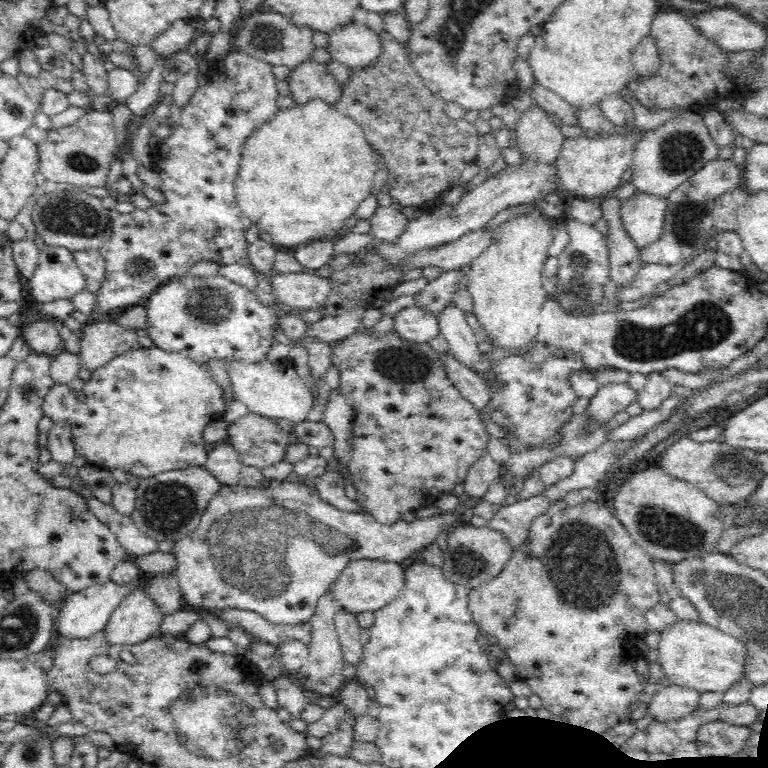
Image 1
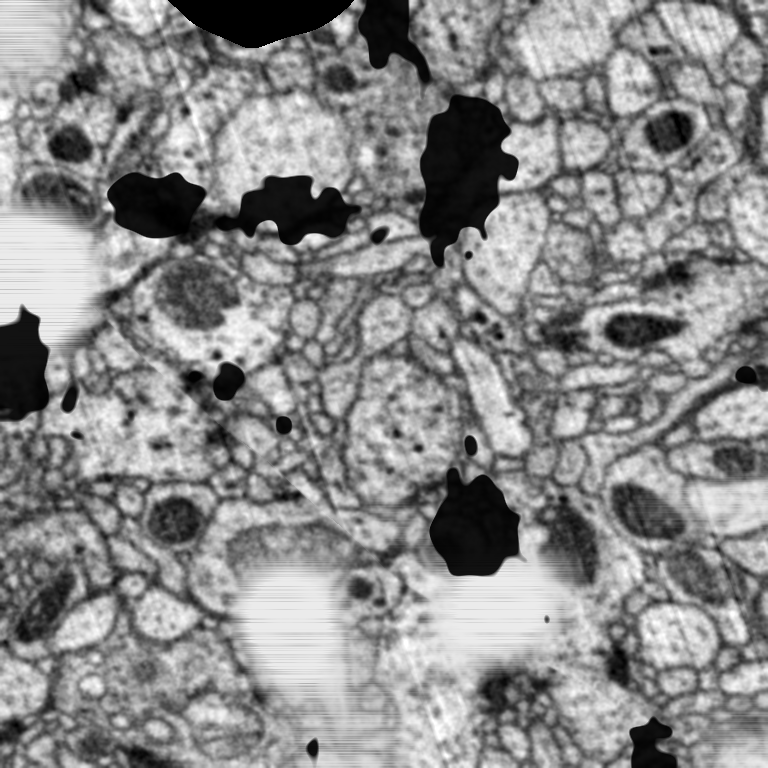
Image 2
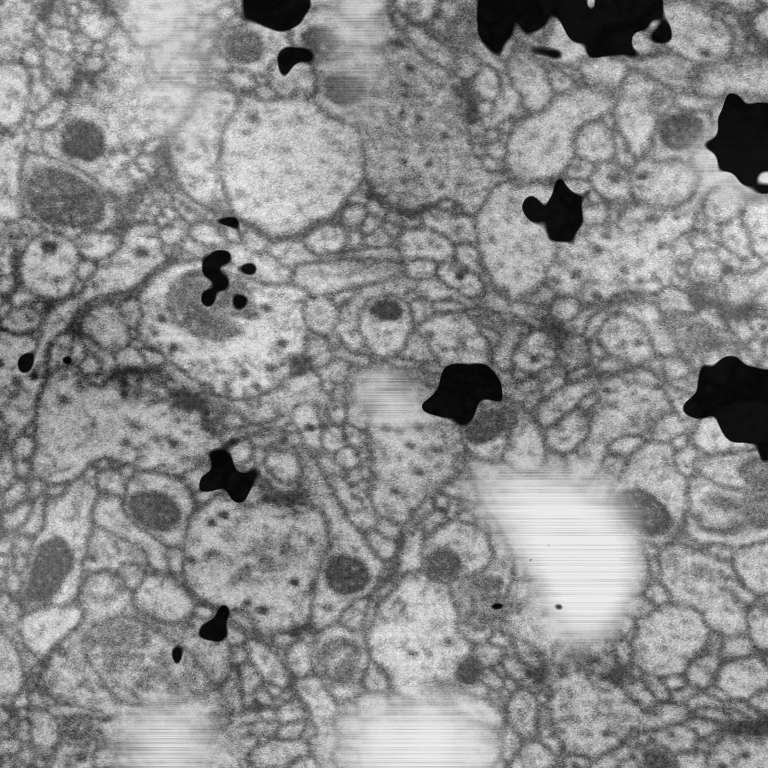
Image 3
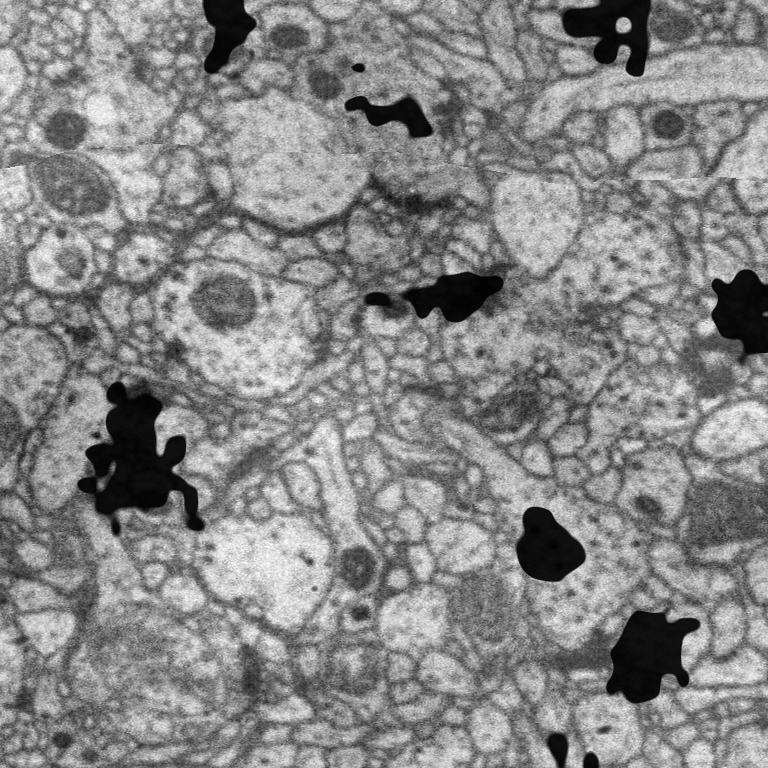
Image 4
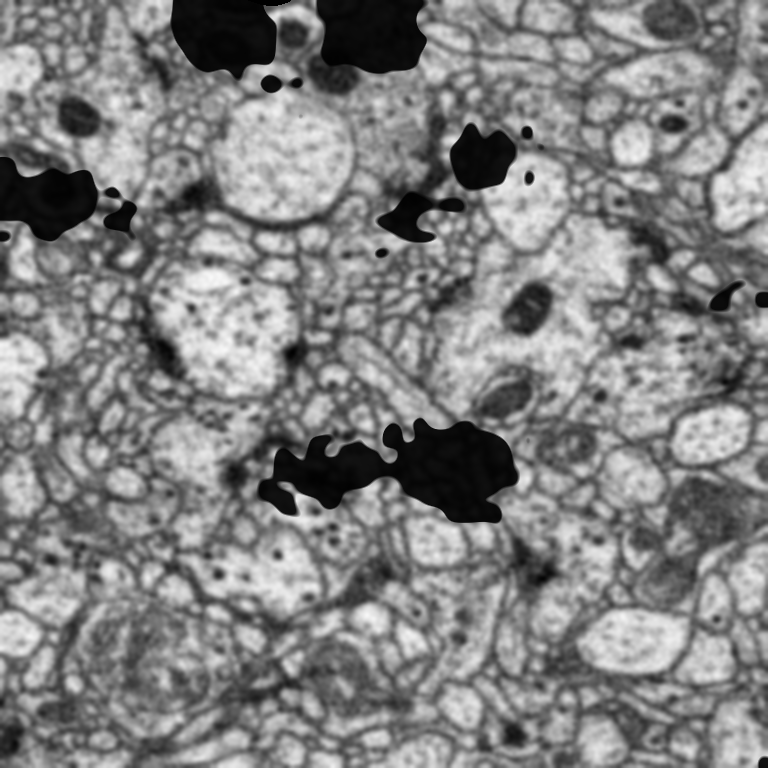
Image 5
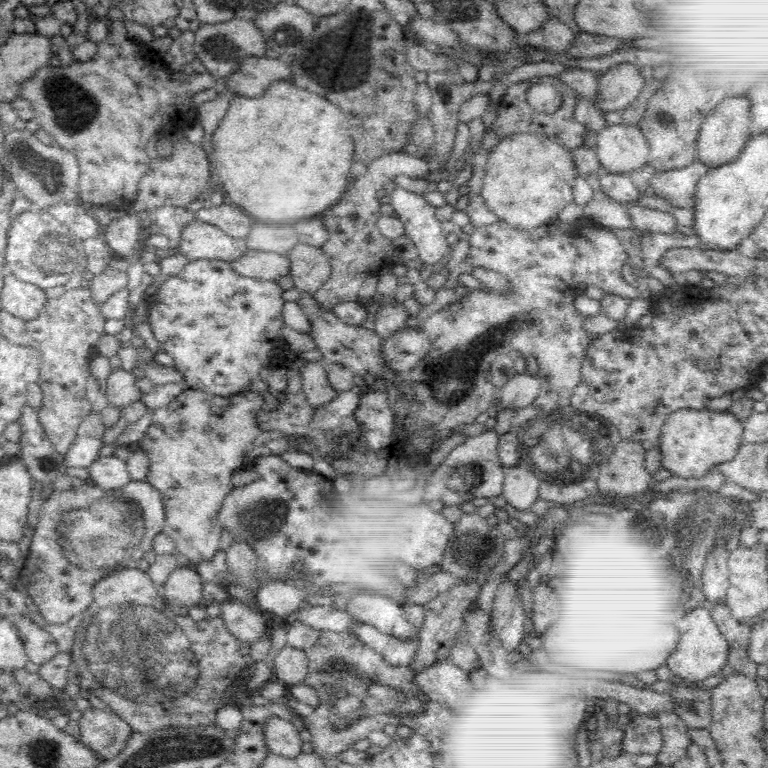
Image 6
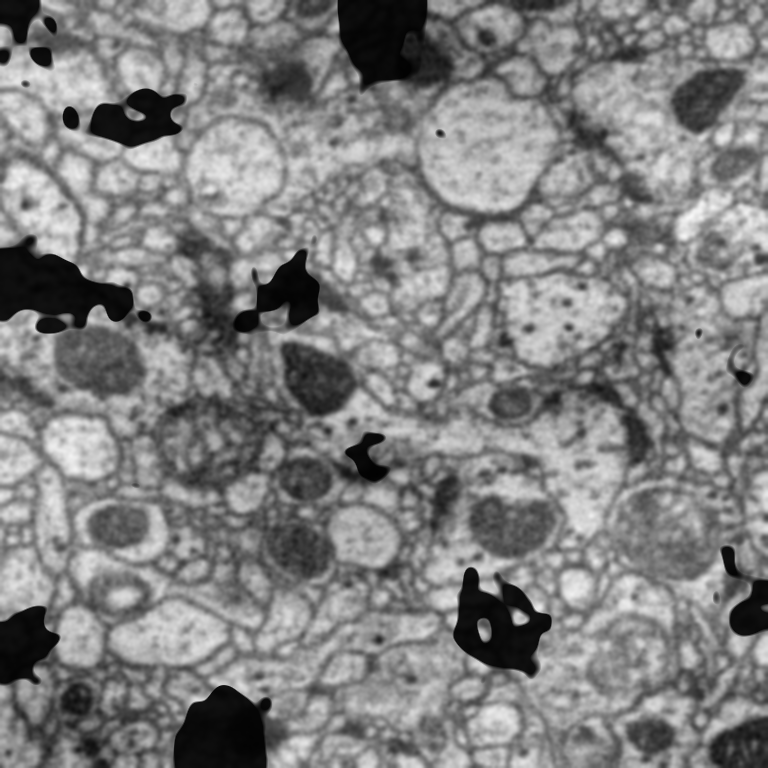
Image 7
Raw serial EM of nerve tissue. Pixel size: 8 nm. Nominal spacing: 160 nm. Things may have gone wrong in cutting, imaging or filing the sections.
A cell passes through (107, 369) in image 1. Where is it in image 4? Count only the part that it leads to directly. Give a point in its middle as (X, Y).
(88, 414)

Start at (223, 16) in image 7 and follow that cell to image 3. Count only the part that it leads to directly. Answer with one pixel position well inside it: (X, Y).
(604, 70)

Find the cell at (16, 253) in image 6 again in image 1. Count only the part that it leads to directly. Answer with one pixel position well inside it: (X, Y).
(58, 277)

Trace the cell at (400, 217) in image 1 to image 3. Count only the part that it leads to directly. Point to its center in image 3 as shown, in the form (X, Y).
(415, 244)

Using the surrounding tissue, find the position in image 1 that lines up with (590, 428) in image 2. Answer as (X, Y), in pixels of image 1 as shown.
(602, 437)

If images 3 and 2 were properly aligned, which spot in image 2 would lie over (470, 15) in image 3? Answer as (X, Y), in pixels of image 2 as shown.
(458, 6)

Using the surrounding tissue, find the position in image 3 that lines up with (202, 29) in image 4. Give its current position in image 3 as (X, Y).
(216, 29)

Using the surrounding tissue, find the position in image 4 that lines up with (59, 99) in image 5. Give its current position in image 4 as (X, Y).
(45, 99)

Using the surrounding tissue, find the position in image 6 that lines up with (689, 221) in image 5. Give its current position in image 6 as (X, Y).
(689, 221)

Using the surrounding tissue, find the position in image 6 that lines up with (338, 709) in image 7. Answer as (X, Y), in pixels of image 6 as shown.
(429, 709)

